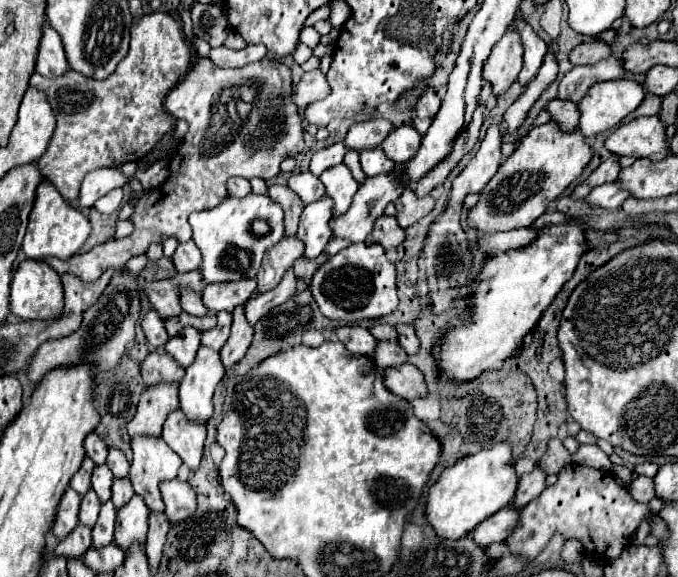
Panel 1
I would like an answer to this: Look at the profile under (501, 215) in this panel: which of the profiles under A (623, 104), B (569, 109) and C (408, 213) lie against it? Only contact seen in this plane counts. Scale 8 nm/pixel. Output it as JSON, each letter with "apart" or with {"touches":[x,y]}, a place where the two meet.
{"A":{"touches":[581,134]},"B":{"touches":[561,127]},"C":"apart"}

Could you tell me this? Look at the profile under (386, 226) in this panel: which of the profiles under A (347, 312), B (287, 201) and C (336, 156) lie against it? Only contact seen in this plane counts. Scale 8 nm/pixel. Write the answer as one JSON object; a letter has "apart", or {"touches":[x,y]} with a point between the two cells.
{"A":{"touches":[380,244]},"B":"apart","C":"apart"}

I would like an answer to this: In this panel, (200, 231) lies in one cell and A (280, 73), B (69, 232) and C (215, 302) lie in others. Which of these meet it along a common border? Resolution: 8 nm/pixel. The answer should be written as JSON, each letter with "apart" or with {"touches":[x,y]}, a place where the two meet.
{"A":{"touches":[202,210]},"B":"apart","C":{"touches":[230,281]}}

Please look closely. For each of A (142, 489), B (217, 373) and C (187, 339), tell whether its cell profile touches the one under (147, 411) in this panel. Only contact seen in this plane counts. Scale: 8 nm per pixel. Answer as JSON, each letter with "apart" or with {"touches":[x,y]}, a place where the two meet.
{"A":{"touches":[146,436]},"B":{"touches":[177,396]},"C":"apart"}

